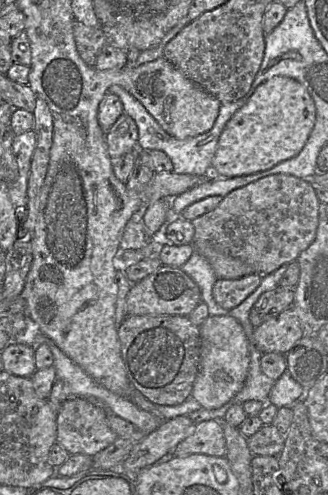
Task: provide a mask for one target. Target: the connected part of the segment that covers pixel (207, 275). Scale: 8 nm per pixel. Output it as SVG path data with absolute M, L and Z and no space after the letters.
M194 251L189 260L180 268L198 285L202 301L208 306L211 316L228 315L229 310L219 306L213 298L212 288L218 278L205 257Z

